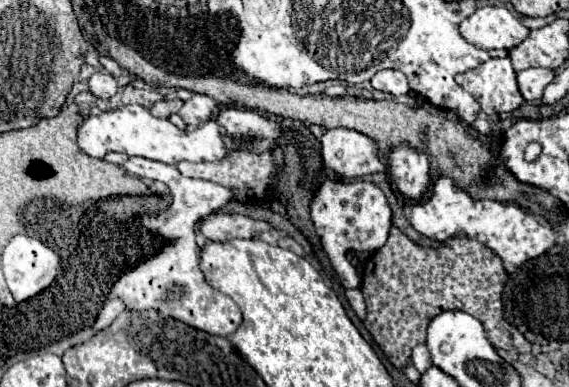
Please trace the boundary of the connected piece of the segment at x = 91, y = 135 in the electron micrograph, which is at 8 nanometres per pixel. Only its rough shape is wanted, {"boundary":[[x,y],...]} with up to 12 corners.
{"boundary":[[143,106],[87,116],[79,148],[157,160],[219,162],[217,118],[181,130]]}

